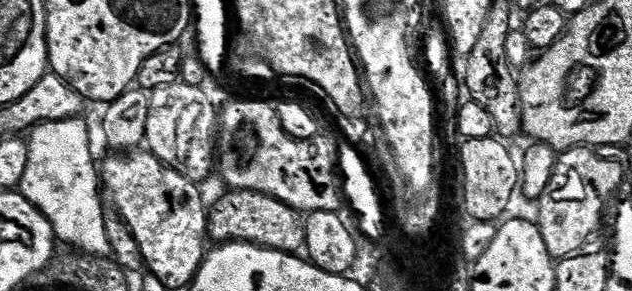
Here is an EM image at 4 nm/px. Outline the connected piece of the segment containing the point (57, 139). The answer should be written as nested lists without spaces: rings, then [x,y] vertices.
[[[84,118],[54,119],[46,123],[38,124],[32,130],[29,137],[29,153],[27,169],[19,188],[22,195],[27,197],[32,204],[47,217],[53,227],[54,236],[72,247],[74,250],[86,255],[97,257],[108,256],[111,247],[108,242],[107,231],[105,231],[104,200],[101,201],[99,189],[101,190],[101,179],[99,169],[95,167],[93,151],[91,149],[91,137],[89,127],[83,121]]]

